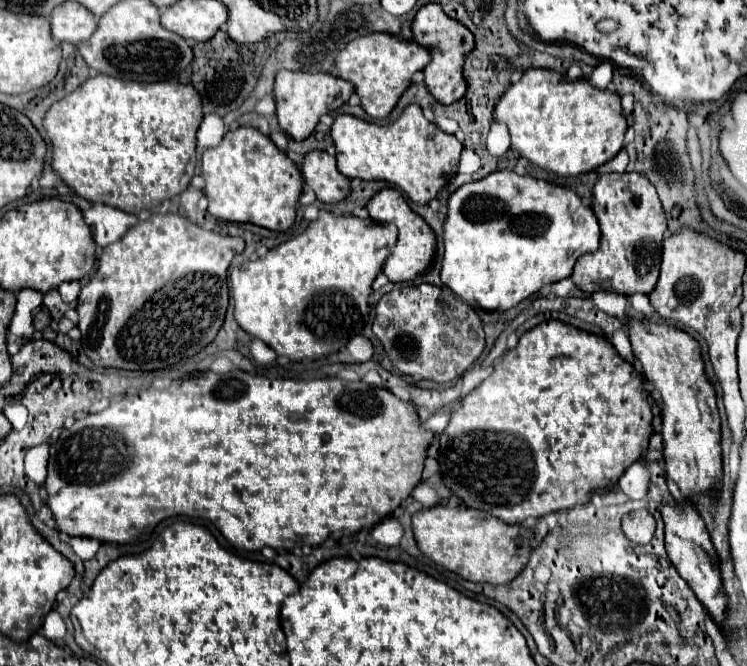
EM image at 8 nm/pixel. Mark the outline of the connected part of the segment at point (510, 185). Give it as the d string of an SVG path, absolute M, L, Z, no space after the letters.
M502 169L480 181L466 183L450 195L448 217L444 223L444 263L440 277L442 283L470 307L506 311L538 293L544 285L570 277L576 259L584 253L596 251L598 243L598 219L592 207L582 203L578 193L530 175Z

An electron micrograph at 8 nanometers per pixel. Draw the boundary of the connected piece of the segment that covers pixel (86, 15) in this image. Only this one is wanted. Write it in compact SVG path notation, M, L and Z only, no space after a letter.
M66 1L56 11L52 11L52 35L58 43L68 41L68 43L80 43L88 39L96 27L98 19L78 1Z

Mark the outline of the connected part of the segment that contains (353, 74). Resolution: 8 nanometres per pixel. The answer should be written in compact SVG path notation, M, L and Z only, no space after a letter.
M370 33L348 43L348 47L336 57L336 67L340 69L340 77L354 83L362 109L374 119L384 119L396 107L402 93L410 87L412 75L422 71L430 59L430 51L414 41L398 39L388 33Z

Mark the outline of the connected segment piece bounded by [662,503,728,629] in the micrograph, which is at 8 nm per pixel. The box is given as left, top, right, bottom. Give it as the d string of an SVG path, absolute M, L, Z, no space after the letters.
M688 503L686 509L680 509L678 505L662 507L662 517L666 523L666 551L672 561L672 565L678 569L678 573L686 579L698 601L704 605L708 615L716 621L716 625L722 629L722 623L726 619L728 609L728 597L722 589L722 577L720 577L720 563L716 549L710 541L710 535L706 531L706 525L702 517L696 513L696 509Z

